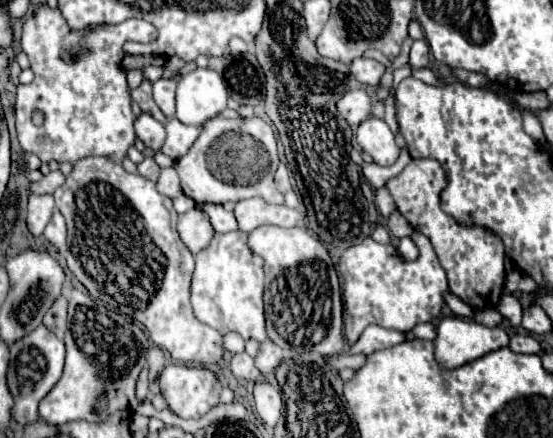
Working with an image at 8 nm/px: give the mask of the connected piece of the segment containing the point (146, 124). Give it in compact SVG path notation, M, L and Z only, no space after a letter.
M141 114L135 120L135 134L151 150L161 150L165 142L165 126L149 114Z

